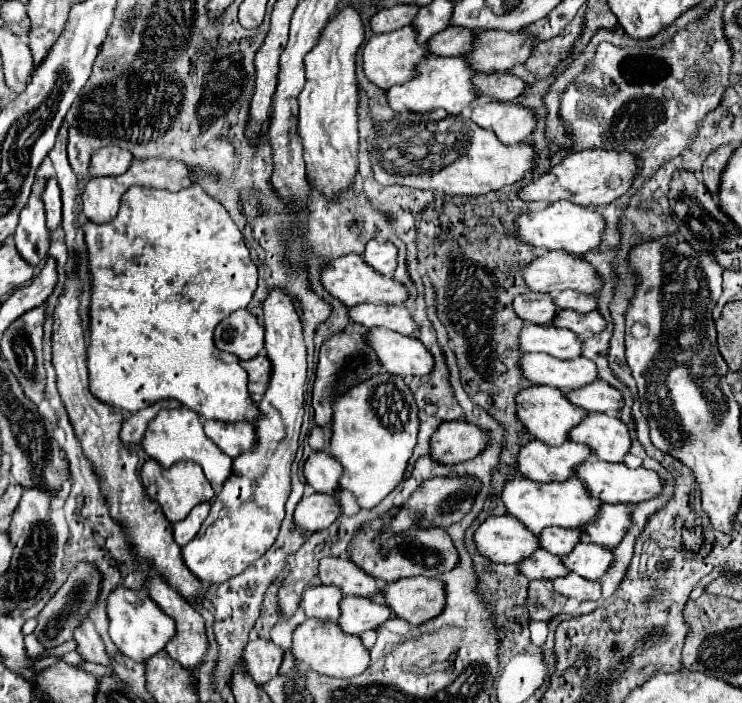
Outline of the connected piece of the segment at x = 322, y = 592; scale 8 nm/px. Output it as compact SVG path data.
M311 586L301 594L299 606L309 618L319 618L323 622L337 622L339 620L339 602L341 590L333 586Z

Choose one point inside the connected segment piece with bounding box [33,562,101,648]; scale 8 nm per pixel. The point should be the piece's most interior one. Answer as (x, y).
(70, 605)

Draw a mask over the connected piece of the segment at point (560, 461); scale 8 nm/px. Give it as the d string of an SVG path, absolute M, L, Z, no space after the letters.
M527 442L517 454L517 470L521 476L535 482L563 482L575 474L575 466L591 458L593 452L585 444L565 442L561 446L547 446L541 442Z

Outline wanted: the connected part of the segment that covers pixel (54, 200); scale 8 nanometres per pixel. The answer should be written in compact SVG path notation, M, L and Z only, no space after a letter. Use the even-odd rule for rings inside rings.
M47 178L41 200L45 204L45 216L47 216L47 228L55 228L61 224L61 190L57 184L57 178Z

